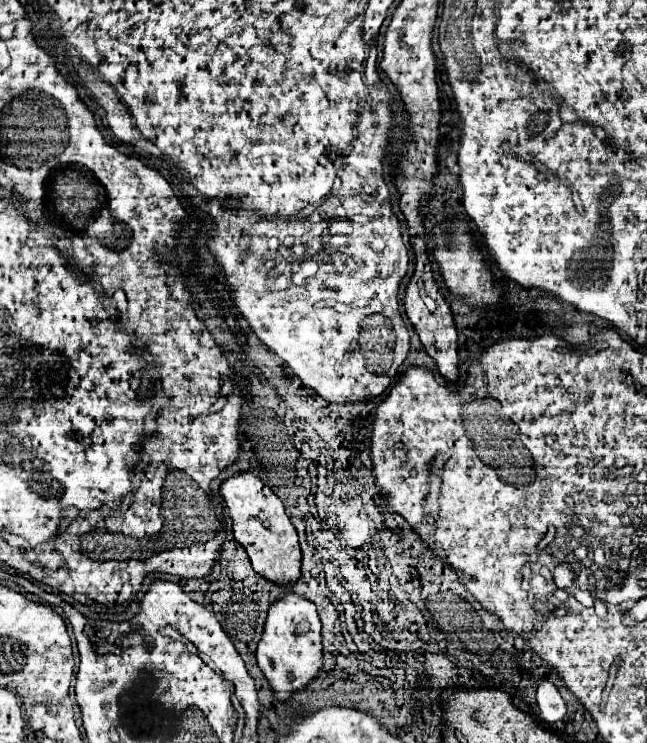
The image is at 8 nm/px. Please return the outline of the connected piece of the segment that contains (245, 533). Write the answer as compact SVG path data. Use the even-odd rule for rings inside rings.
M243 472L225 480L221 484L221 494L231 512L235 540L247 550L253 570L273 584L293 586L301 576L301 548L295 526L285 514L283 502L253 472ZM265 522L269 528L263 528Z

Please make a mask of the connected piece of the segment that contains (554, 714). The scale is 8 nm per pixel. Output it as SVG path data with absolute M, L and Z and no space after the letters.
M541 680L539 688L537 688L537 704L539 704L539 710L541 710L541 718L547 724L559 722L567 712L565 700L561 698L555 684L549 682L549 680Z

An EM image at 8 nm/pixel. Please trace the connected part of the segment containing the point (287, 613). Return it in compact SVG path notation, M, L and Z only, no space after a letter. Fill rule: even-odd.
M285 594L269 608L265 622L263 638L257 646L257 662L269 680L271 690L279 702L289 702L291 694L303 690L313 682L323 666L323 648L321 648L321 620L317 616L315 604L305 600L299 594Z

